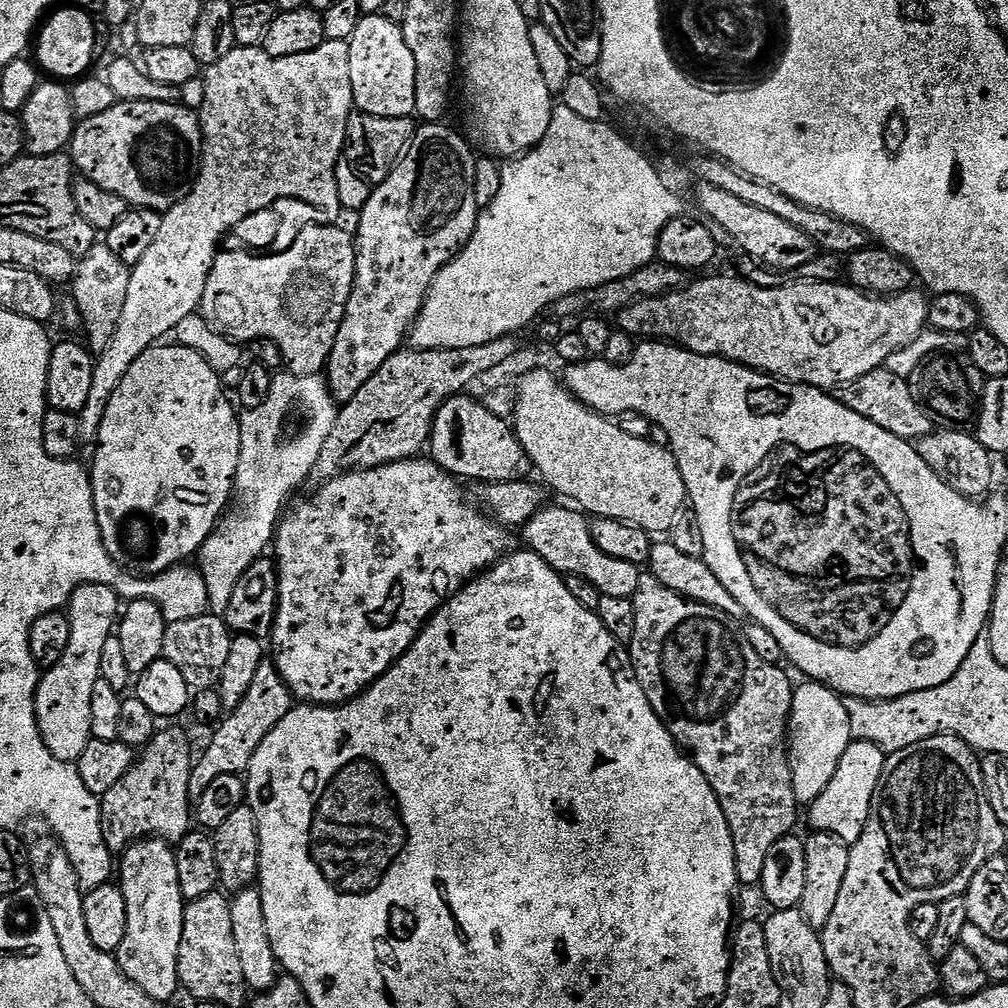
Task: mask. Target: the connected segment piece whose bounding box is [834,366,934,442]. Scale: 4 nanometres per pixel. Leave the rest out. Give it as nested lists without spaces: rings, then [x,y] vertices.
[[[886,366],[870,370],[870,374],[862,374],[862,378],[854,378],[854,382],[844,385],[843,388],[835,389],[834,395],[841,404],[846,405],[850,410],[854,410],[854,414],[862,414],[862,418],[874,422],[874,426],[882,426],[882,430],[886,430],[903,440],[915,442],[921,436],[933,431],[934,417],[918,403],[914,398],[914,394],[910,394],[910,386],[907,379],[894,374]]]

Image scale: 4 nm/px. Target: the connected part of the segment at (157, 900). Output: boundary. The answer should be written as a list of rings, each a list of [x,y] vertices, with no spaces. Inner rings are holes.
[[[149,838],[131,844],[118,860],[118,886],[126,898],[126,938],[114,954],[118,966],[155,1000],[165,1002],[181,991],[178,978],[178,946],[182,946],[184,905],[182,886],[178,886],[176,850],[167,840]]]

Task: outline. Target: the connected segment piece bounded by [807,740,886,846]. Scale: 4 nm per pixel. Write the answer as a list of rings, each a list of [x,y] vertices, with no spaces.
[[[853,740],[846,754],[842,754],[842,762],[838,762],[838,770],[834,770],[834,778],[830,778],[830,786],[826,786],[807,809],[808,820],[813,824],[811,827],[817,832],[829,832],[849,846],[856,844],[870,818],[872,799],[885,759],[886,753],[874,746],[874,742]]]

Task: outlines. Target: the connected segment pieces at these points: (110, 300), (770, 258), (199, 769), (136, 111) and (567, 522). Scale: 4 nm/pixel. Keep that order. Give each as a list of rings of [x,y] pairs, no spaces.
[[[97,242],[86,255],[79,257],[76,275],[70,281],[72,296],[80,310],[80,318],[84,322],[86,347],[89,352],[99,354],[110,346],[114,334],[118,334],[118,322],[122,318],[122,306],[126,302],[126,293],[130,291],[130,265],[122,262],[110,250],[106,242]]]
[[[697,183],[696,200],[712,224],[722,226],[726,230],[728,240],[736,243],[743,255],[762,262],[767,268],[778,270],[794,270],[798,266],[806,266],[818,254],[814,238],[786,222],[786,218],[778,218],[778,214],[770,214],[770,210],[762,210],[758,206],[750,206],[742,202],[735,191],[718,192],[710,190],[707,183]]]
[[[264,659],[250,682],[250,690],[246,690],[246,698],[242,698],[242,702],[238,702],[238,706],[231,709],[224,719],[215,725],[213,732],[216,733],[213,734],[212,741],[205,746],[204,753],[201,756],[199,753],[198,759],[193,763],[192,773],[190,774],[190,794],[193,801],[200,800],[202,794],[206,794],[206,789],[217,778],[222,778],[222,774],[238,776],[247,773],[250,762],[254,758],[254,750],[258,750],[258,746],[262,746],[262,738],[266,738],[266,734],[270,734],[270,730],[274,730],[274,726],[278,726],[278,722],[282,722],[282,718],[286,718],[286,714],[290,714],[293,706],[294,697],[292,691],[288,688],[282,674],[271,659]]]
[[[118,102],[110,110],[106,110],[106,114],[98,114],[94,118],[77,123],[76,133],[72,135],[70,155],[75,171],[81,177],[93,180],[104,190],[110,190],[112,194],[118,194],[118,198],[122,198],[131,207],[149,208],[163,214],[178,202],[182,202],[182,198],[186,198],[186,194],[190,194],[190,190],[196,181],[196,175],[200,172],[200,157],[204,155],[204,135],[200,129],[199,115],[193,109],[185,108],[179,102],[174,104],[167,104],[166,102]]]
[[[545,506],[538,514],[534,514],[522,529],[524,540],[528,543],[525,545],[539,554],[554,571],[564,576],[577,576],[586,578],[586,582],[594,582],[601,596],[632,598],[638,590],[641,569],[630,562],[622,562],[622,558],[610,558],[610,554],[602,554],[602,550],[594,546],[594,538],[588,529],[589,517],[575,507],[567,507]]]

